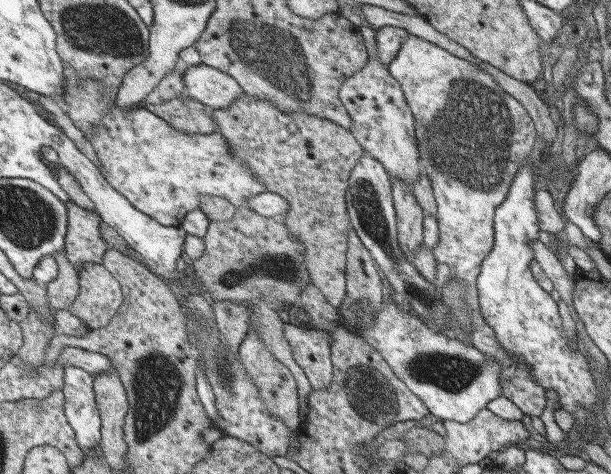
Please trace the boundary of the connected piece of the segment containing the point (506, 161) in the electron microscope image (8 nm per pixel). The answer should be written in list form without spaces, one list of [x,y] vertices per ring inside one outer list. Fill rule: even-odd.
[[[410,34],[406,40],[402,40],[398,54],[390,64],[387,64],[387,69],[396,81],[400,81],[400,85],[404,85],[404,95],[408,93],[406,101],[408,105],[413,105],[419,165],[431,183],[437,209],[434,218],[438,221],[440,229],[439,243],[433,247],[432,253],[436,263],[448,265],[450,275],[467,285],[467,289],[463,289],[462,299],[471,309],[470,345],[482,349],[492,361],[500,365],[499,386],[500,389],[504,389],[501,395],[509,399],[523,414],[539,416],[544,409],[544,390],[533,381],[527,365],[515,361],[508,355],[507,350],[495,339],[495,333],[486,325],[479,312],[475,279],[479,274],[482,260],[493,246],[494,210],[504,201],[520,166],[533,165],[532,157],[536,157],[536,145],[540,145],[540,134],[536,133],[536,126],[522,105],[504,93],[504,90],[492,81],[492,76],[488,72],[464,59],[454,57],[440,46],[433,45],[423,38]]]

